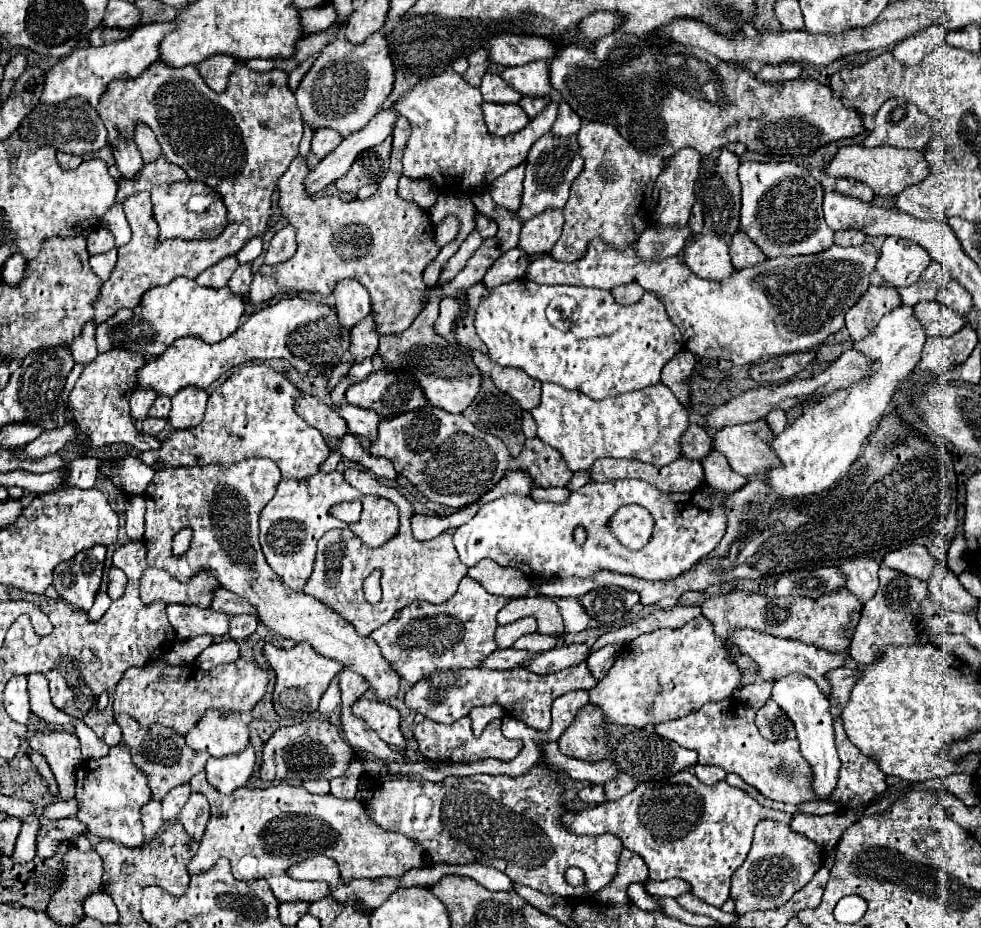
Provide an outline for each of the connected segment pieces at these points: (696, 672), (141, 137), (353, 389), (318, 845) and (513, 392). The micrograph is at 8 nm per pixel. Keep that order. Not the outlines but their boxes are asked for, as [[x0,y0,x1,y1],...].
[[589,616,743,728],[135,124,163,164],[345,370,427,418],[187,774,425,902],[473,352,541,411]]

